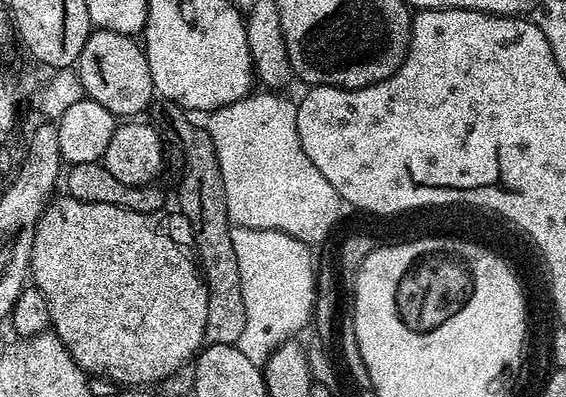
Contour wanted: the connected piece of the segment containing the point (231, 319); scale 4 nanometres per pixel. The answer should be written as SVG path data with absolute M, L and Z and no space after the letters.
M153 100L150 109L151 112L156 112L158 120L172 125L181 147L184 148L184 174L180 177L180 209L192 228L193 239L196 240L195 256L200 256L208 268L208 322L205 342L210 345L236 345L239 336L245 330L246 310L242 301L238 260L231 242L234 226L228 221L226 191L223 189L222 171L216 158L213 137L208 134L207 128L200 126L199 129L191 121L193 118L173 101Z

